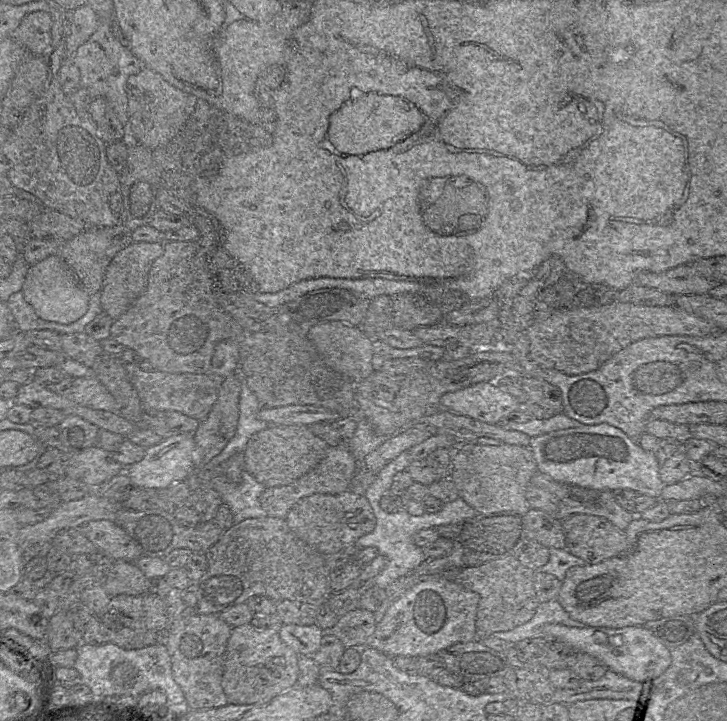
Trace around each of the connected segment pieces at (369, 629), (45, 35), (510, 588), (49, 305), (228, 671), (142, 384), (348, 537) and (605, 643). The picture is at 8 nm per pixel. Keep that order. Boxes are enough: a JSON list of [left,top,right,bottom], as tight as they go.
[[323,608,376,648],[12,11,52,56],[443,556,540,640],[21,255,90,324],[222,624,299,704],[125,363,223,421],[285,489,376,555],[543,624,671,682]]

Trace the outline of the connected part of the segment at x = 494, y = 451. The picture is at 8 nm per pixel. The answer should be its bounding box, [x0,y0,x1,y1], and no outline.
[450,443,537,515]

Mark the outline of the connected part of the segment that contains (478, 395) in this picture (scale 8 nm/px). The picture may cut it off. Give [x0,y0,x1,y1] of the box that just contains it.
[440,382,519,424]

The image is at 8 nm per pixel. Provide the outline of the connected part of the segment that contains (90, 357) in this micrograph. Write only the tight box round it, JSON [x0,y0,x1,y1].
[62,331,101,368]

